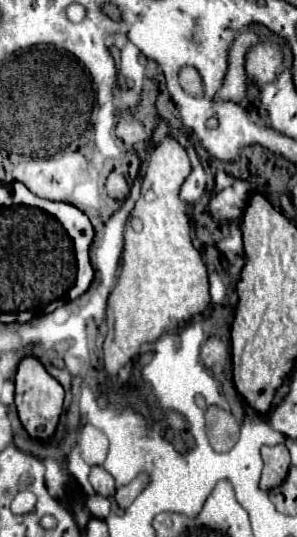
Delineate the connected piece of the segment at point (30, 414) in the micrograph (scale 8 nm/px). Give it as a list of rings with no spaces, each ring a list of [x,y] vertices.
[[[32,355],[24,357],[16,373],[16,407],[18,407],[19,419],[30,437],[48,439],[54,433],[62,413],[62,401],[64,401],[62,385],[50,373],[46,373],[40,359]]]

